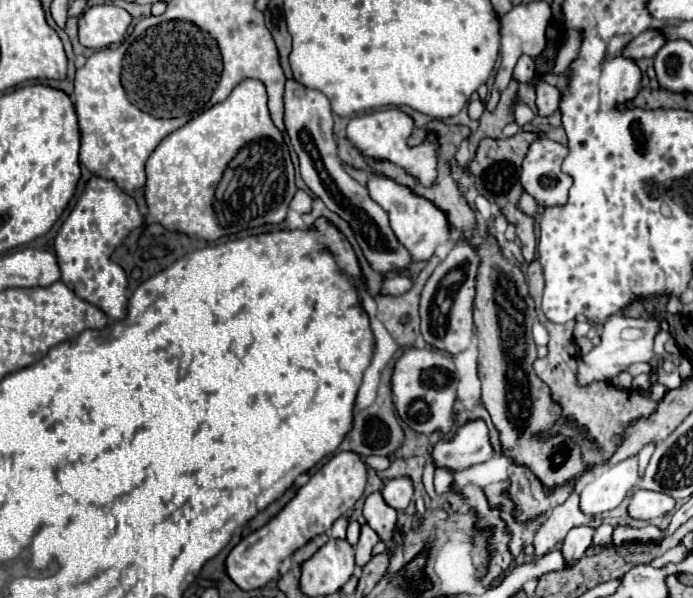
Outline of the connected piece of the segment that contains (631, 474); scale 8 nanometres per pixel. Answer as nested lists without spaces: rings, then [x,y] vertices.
[[[637,458],[603,468],[581,490],[581,512],[597,516],[617,508],[637,480]]]

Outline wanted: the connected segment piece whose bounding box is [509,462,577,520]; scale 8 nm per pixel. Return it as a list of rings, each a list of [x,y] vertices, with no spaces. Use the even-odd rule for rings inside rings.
[[[517,462],[509,464],[509,478],[511,478],[509,492],[517,504],[519,520],[533,518],[549,508],[563,504],[571,496],[577,482],[577,480],[569,480],[569,484],[557,484],[557,488],[549,488],[549,492],[545,492],[541,480],[537,480],[537,476],[533,476],[533,472],[525,468],[525,464],[517,464]]]

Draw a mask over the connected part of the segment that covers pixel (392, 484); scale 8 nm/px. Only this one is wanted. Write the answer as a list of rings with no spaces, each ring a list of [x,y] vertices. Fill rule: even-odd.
[[[399,476],[399,478],[387,480],[381,494],[389,506],[393,506],[395,510],[405,510],[409,506],[409,502],[413,500],[413,482],[409,476]]]

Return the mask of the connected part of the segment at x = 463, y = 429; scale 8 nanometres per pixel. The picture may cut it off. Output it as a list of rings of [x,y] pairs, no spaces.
[[[483,418],[467,420],[451,438],[439,440],[431,450],[435,466],[451,472],[461,472],[475,464],[483,464],[493,456],[495,448],[489,440],[489,428]]]

